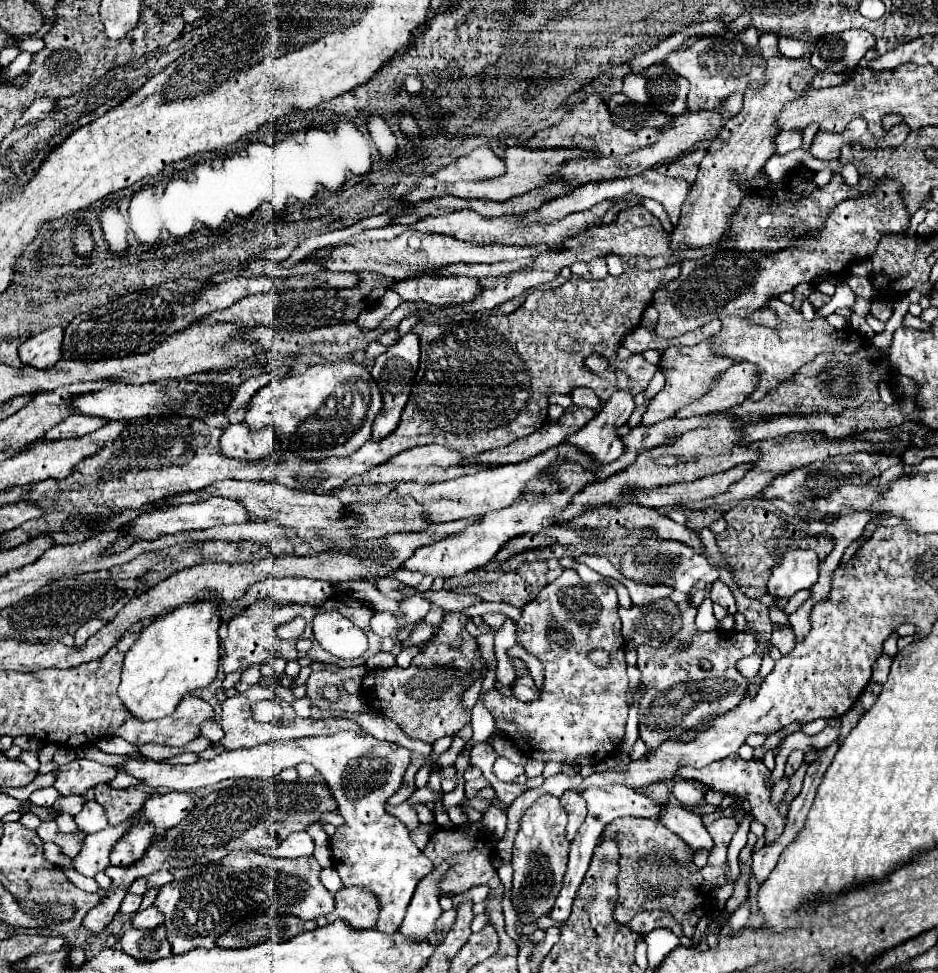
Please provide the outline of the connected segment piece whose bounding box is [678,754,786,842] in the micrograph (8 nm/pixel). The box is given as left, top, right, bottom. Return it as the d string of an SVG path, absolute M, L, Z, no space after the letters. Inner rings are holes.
M730 754L728 758L724 760L718 760L718 762L712 762L710 766L702 768L702 770L694 770L694 768L682 768L678 770L678 776L682 774L682 778L686 780L698 780L700 784L708 786L708 788L714 788L714 790L724 790L726 794L736 794L738 798L742 798L744 794L748 794L750 798L750 806L752 806L752 814L756 816L758 822L762 822L766 826L766 840L772 842L776 840L782 830L784 830L784 824L786 824L786 818L782 818L778 814L778 810L770 804L770 790L766 788L766 780L770 778L770 770L762 764L762 762L756 762L756 760L742 760L738 754Z

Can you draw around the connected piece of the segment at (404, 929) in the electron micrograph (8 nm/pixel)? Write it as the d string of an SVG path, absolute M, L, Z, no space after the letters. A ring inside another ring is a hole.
M446 861L432 870L426 878L422 878L416 886L416 892L412 896L412 902L408 906L408 912L404 916L404 922L400 926L402 934L408 934L412 938L424 940L434 930L434 922L440 918L440 880L446 874L448 866Z

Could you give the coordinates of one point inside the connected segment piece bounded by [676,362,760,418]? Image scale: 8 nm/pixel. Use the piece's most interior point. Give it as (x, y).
(732, 388)

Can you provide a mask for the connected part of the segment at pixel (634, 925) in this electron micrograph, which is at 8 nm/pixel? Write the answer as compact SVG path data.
M666 910L642 912L642 914L634 916L632 922L628 924L630 930L634 930L634 932L638 932L638 934L642 934L642 936L646 936L648 932L652 932L652 930L658 928L658 926L666 926L666 928L674 930L674 934L676 934L678 938L682 938L682 926L680 926Z

